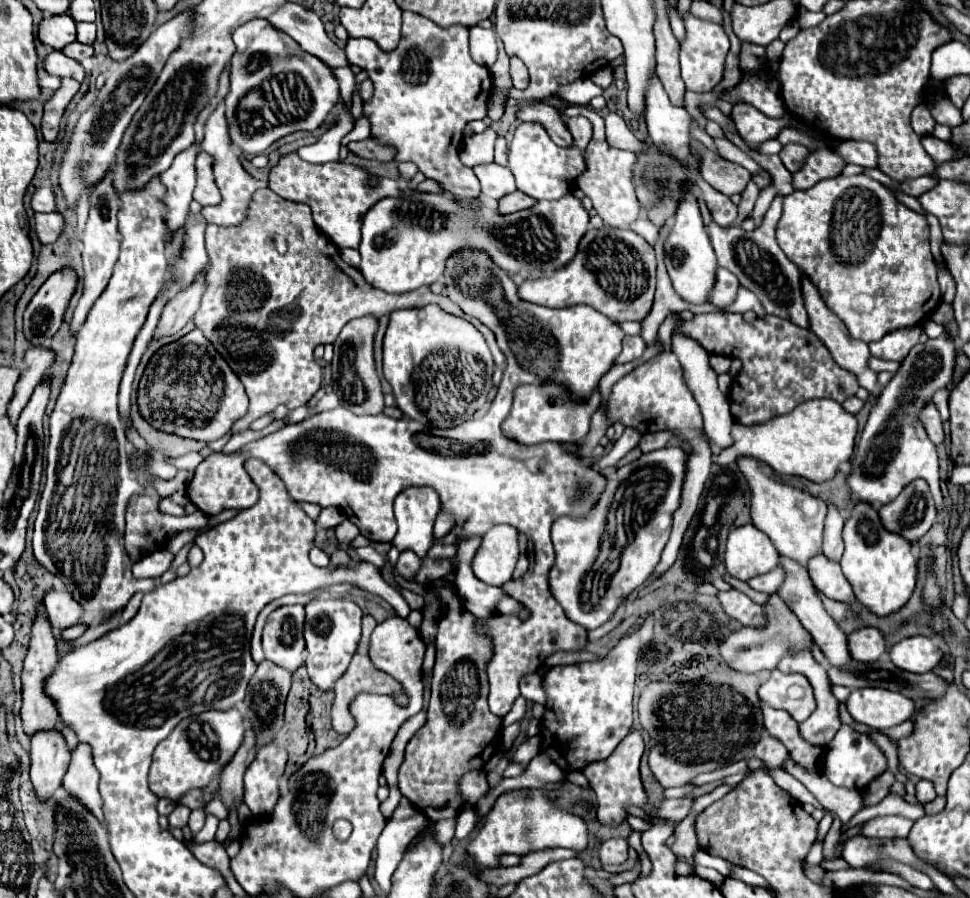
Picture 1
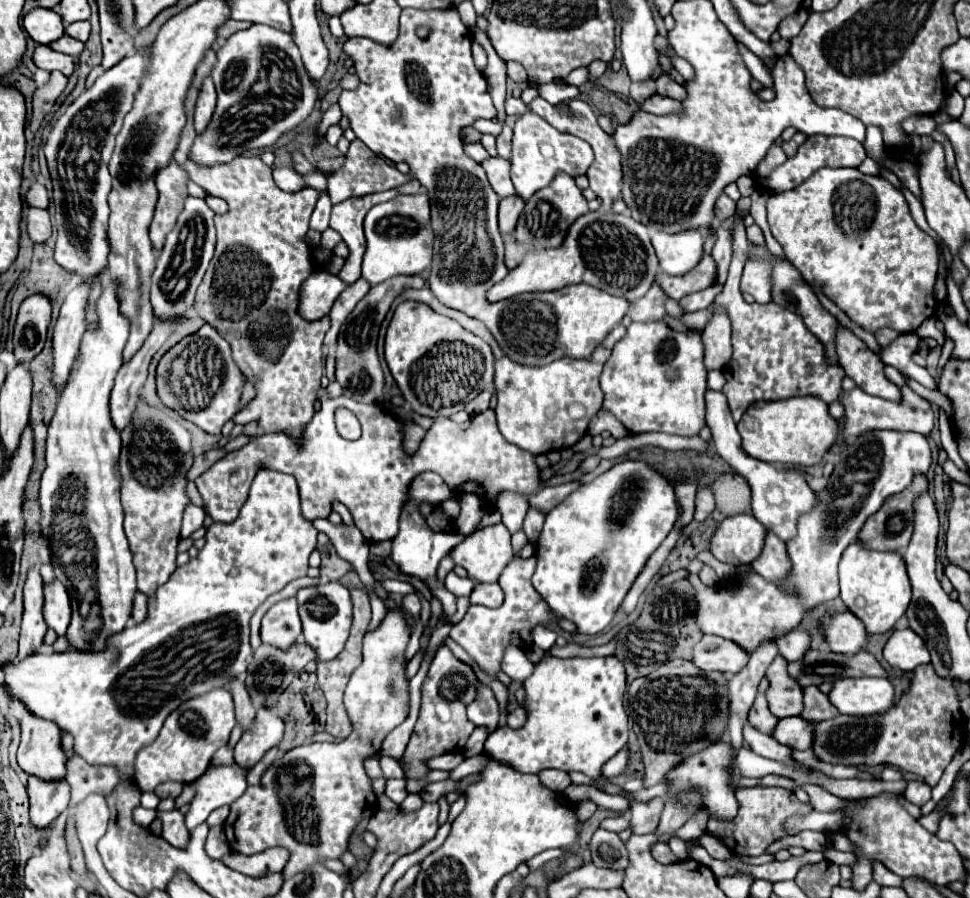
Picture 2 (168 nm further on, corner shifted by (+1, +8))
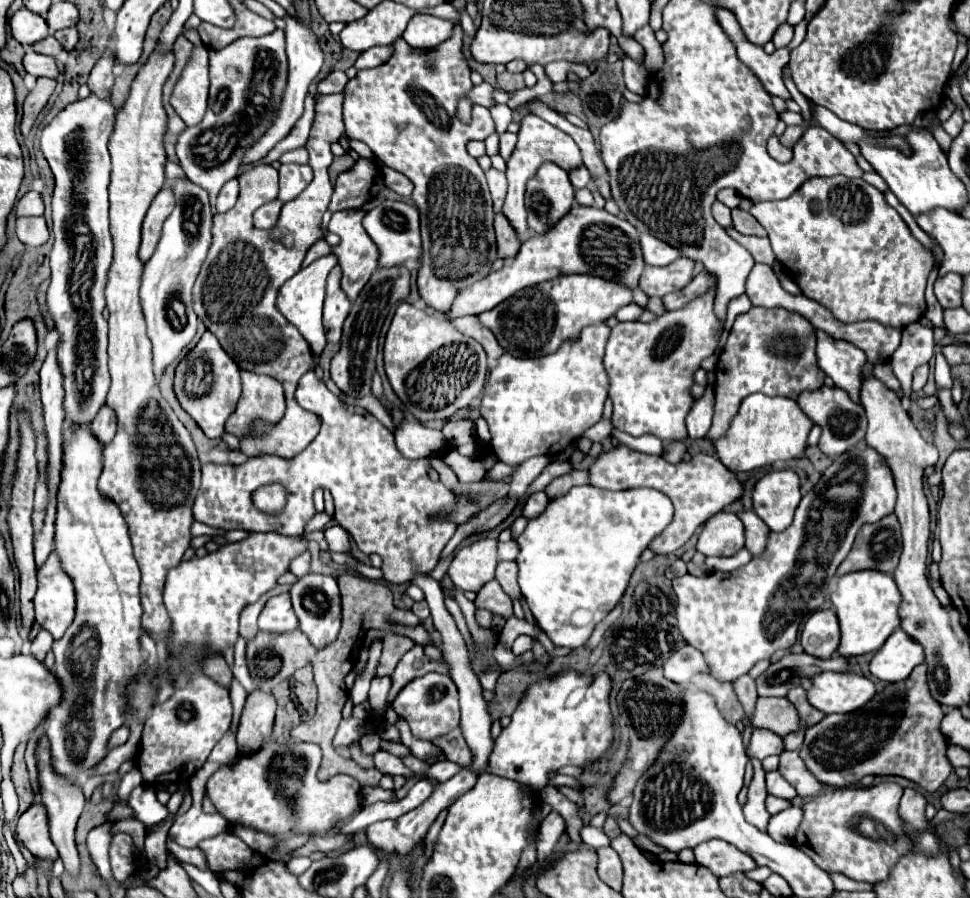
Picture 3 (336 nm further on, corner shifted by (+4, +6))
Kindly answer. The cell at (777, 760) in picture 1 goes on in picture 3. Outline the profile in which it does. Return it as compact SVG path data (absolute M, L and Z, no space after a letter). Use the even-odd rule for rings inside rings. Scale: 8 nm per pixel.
M742 675L734 681L734 691L744 707L744 713L746 717L752 717L752 709L756 705L756 699L758 699L758 693L756 693L756 683L754 679L750 679L750 675Z

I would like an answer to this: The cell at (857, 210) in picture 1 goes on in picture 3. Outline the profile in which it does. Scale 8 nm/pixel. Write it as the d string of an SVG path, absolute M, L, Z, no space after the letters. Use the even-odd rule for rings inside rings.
M812 177L808 179L800 189L796 189L796 193L792 193L788 199L782 201L766 201L766 203L756 203L750 213L756 217L756 221L768 231L768 239L772 243L772 249L776 253L776 257L784 263L786 273L798 283L798 287L802 289L802 293L814 301L818 301L820 305L824 305L826 309L832 311L832 315L842 321L842 323L856 323L856 321L878 321L882 325L894 327L894 329L904 329L912 323L916 323L924 313L926 313L926 299L924 299L924 291L926 291L926 281L930 271L934 269L934 257L930 253L930 249L926 249L908 229L908 225L904 223L904 219L898 215L898 211L894 207L890 207L884 199L884 193L878 191L876 187L872 187L870 183L866 183L864 179L848 179L848 177Z

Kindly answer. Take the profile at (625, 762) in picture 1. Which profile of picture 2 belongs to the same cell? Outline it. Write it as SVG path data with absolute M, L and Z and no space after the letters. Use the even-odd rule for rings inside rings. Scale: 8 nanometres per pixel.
M623 747L621 755L615 755L613 759L609 759L605 765L603 765L603 777L607 779L613 779L617 775L621 775L627 767L627 761L629 761L629 753L627 753L627 747Z

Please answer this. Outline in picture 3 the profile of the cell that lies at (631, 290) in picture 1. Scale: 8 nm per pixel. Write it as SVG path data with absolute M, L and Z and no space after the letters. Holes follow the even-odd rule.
M576 203L570 213L562 217L548 233L544 233L542 237L532 235L528 241L524 241L512 265L504 265L500 271L492 271L488 277L462 289L448 317L478 315L496 307L520 289L572 273L604 277L606 281L616 281L628 289L636 289L644 267L646 263L640 253L640 233L626 219L610 215L604 209L584 207Z

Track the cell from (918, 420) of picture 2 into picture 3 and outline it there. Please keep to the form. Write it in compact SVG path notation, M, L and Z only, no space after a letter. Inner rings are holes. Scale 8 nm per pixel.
M822 387L814 393L802 393L798 397L798 405L804 409L804 413L822 427L822 437L818 441L820 451L834 459L836 455L848 451L850 447L856 447L858 443L864 441L866 435L866 417L864 417L864 407L860 403L854 403L848 393L844 393L838 387Z

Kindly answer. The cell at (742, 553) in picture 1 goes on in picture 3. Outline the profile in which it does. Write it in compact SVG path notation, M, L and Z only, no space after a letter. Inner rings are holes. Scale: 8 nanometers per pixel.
M722 511L706 521L696 551L706 557L732 557L744 547L744 537L744 523L738 515Z

